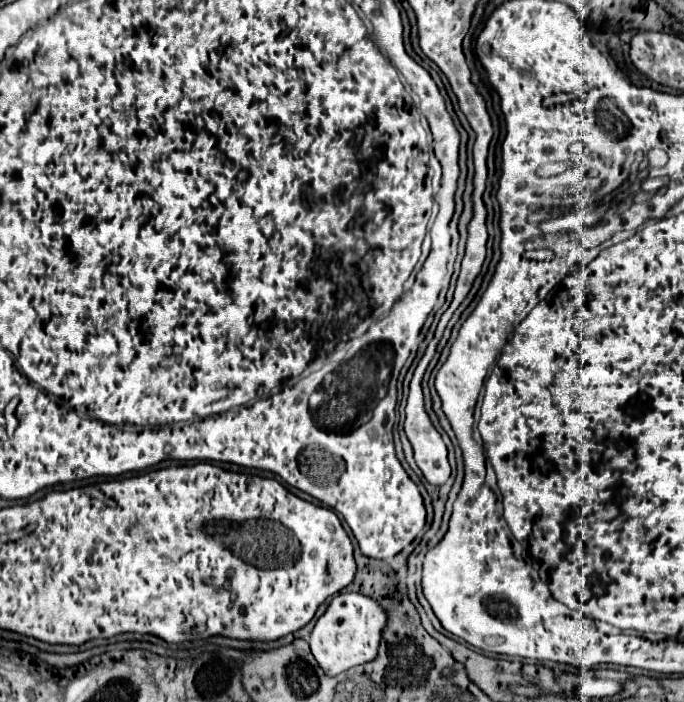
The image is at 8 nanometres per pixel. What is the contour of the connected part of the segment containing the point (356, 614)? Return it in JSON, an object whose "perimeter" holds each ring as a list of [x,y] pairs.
{"perimeter":[[[339,593],[329,603],[327,611],[317,619],[315,629],[311,633],[311,653],[325,675],[335,677],[351,667],[369,663],[377,659],[381,633],[385,629],[387,613],[385,609],[371,597],[361,593]]]}

